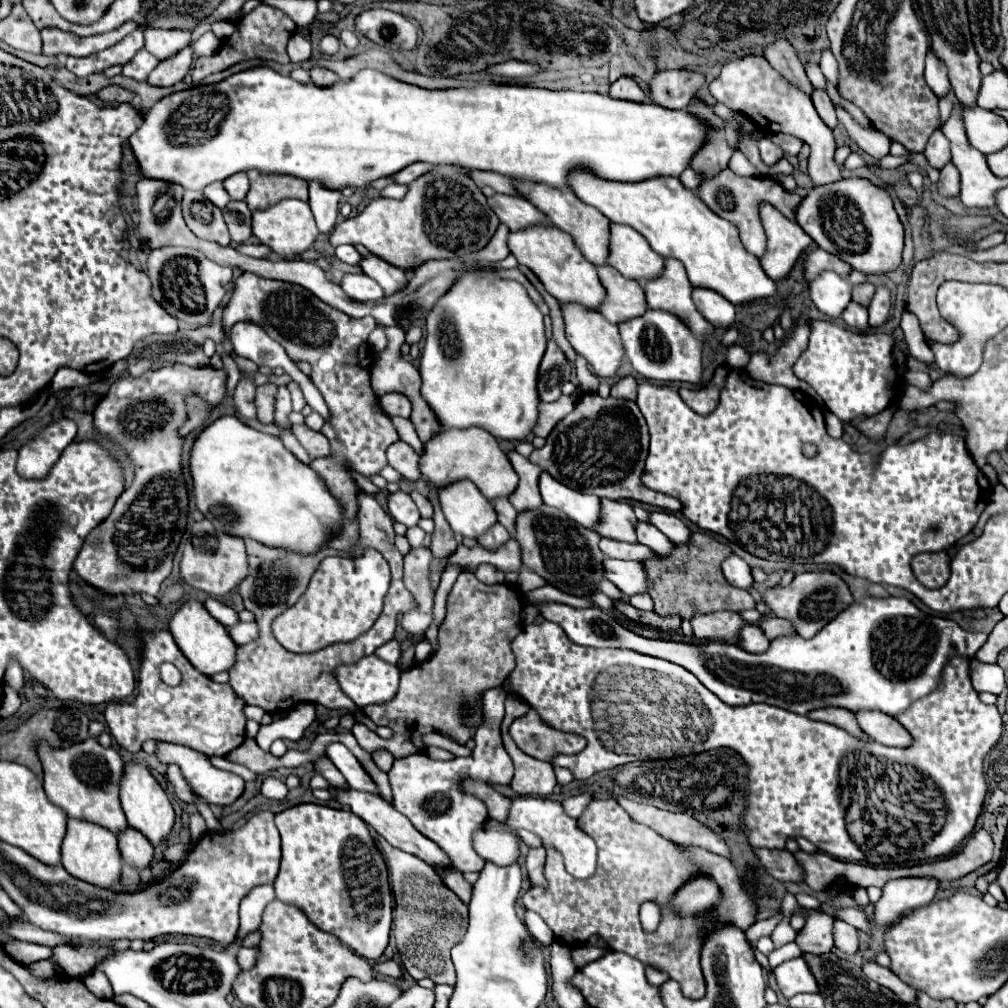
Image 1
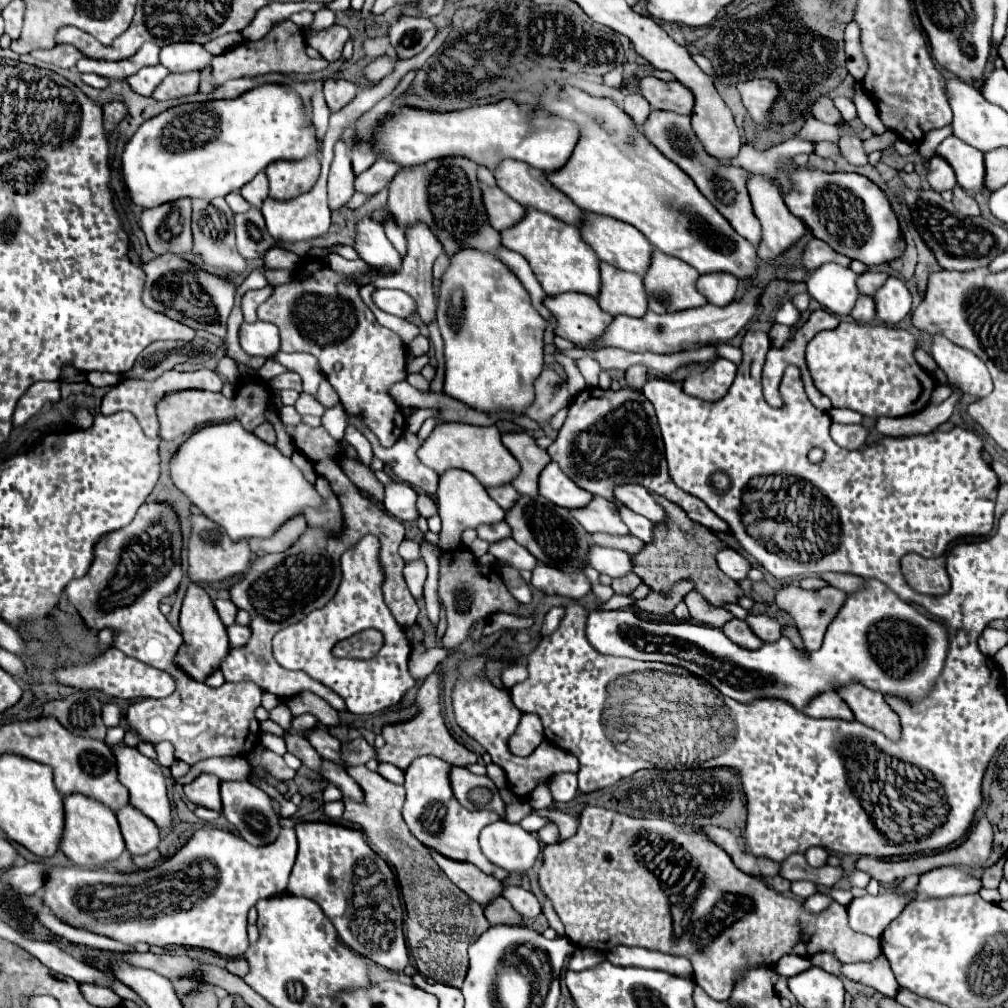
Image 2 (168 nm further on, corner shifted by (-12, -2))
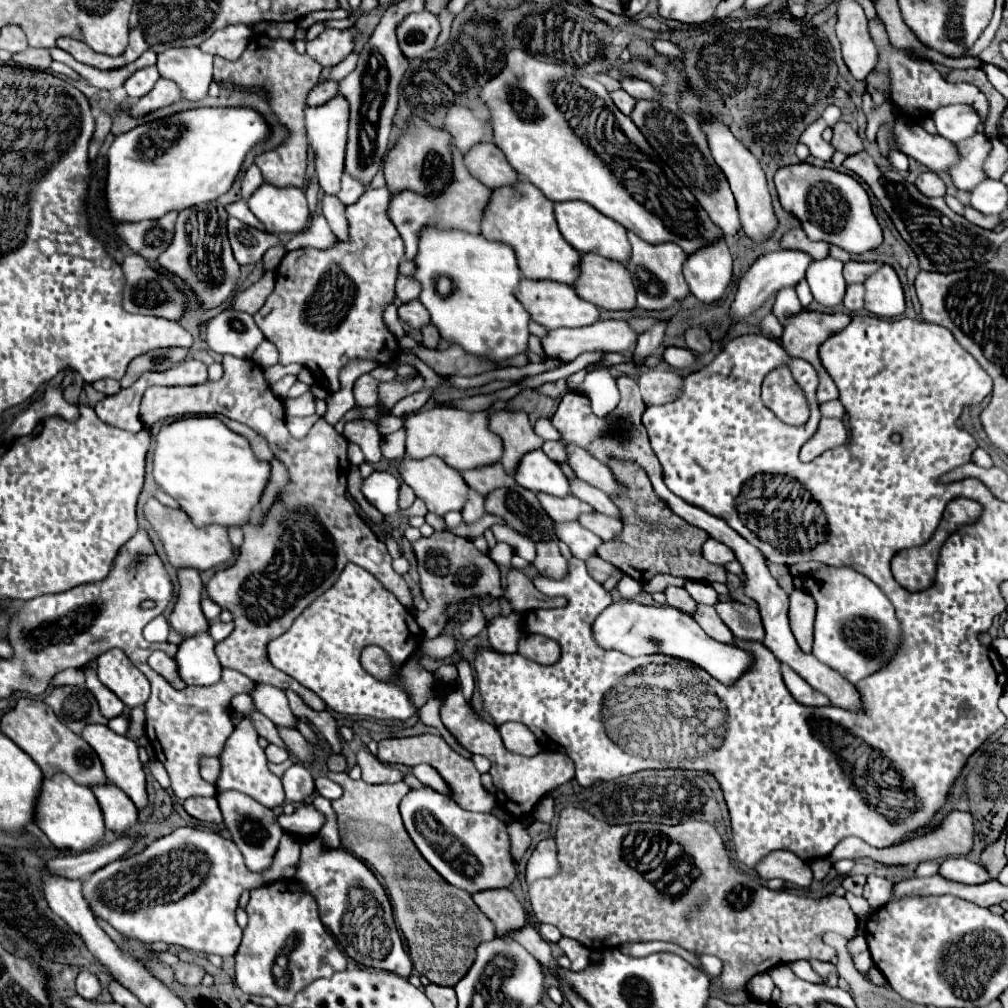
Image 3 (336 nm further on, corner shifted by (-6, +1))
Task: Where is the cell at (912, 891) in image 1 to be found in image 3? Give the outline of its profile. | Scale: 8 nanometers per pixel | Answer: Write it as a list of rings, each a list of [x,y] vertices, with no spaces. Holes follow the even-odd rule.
[[[949,857],[943,863],[939,863],[939,873],[943,879],[963,883],[963,885],[979,885],[983,881],[989,881],[987,871],[979,863],[973,863],[965,857]]]

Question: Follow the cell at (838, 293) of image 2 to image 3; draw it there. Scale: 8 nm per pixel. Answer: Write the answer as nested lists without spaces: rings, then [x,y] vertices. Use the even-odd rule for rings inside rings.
[[[833,257],[813,261],[807,267],[805,279],[807,279],[813,299],[817,303],[821,303],[825,307],[837,307],[843,301],[847,283],[845,283],[841,271],[843,271],[843,263]]]

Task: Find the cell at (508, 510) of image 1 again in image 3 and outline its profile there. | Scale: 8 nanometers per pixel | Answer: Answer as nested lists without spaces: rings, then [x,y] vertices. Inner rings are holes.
[[[495,463],[491,467],[479,467],[479,469],[471,469],[471,471],[463,471],[461,475],[467,481],[467,485],[473,487],[483,497],[487,497],[491,491],[495,491],[499,487],[515,485],[515,479],[503,471],[501,463]]]

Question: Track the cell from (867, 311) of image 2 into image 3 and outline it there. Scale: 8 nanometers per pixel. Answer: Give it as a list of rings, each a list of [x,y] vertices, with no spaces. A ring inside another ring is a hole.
[[[849,285],[843,305],[849,311],[861,311],[863,309],[863,295],[865,295],[865,287],[863,285]]]

